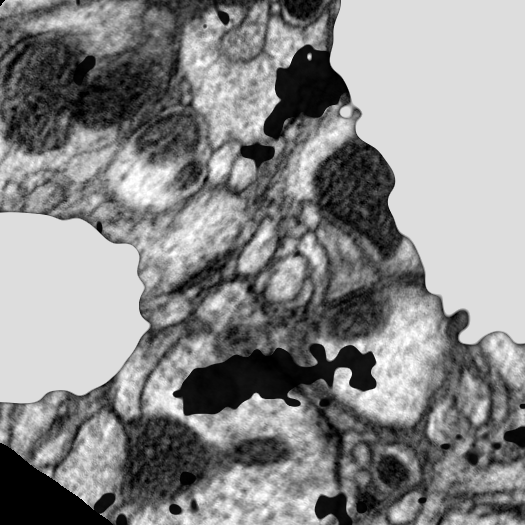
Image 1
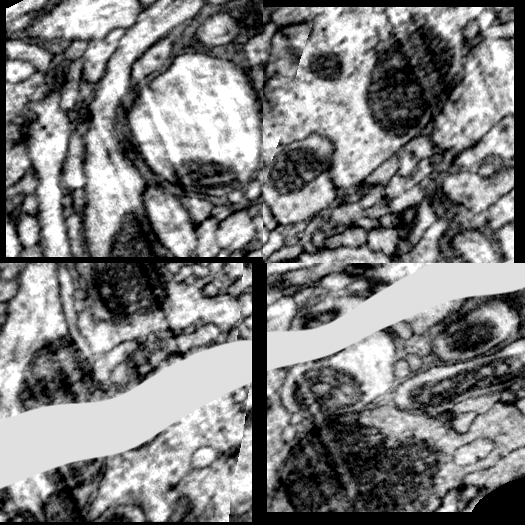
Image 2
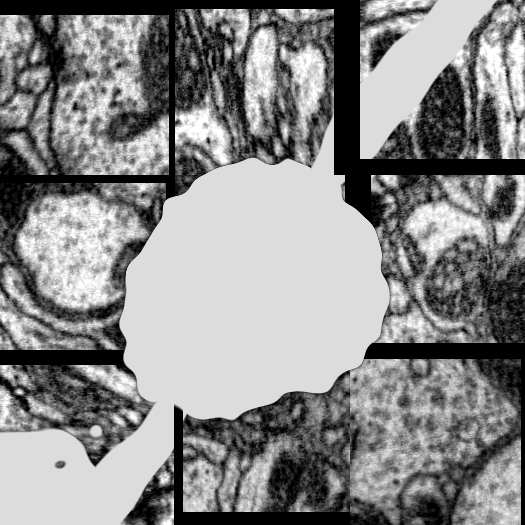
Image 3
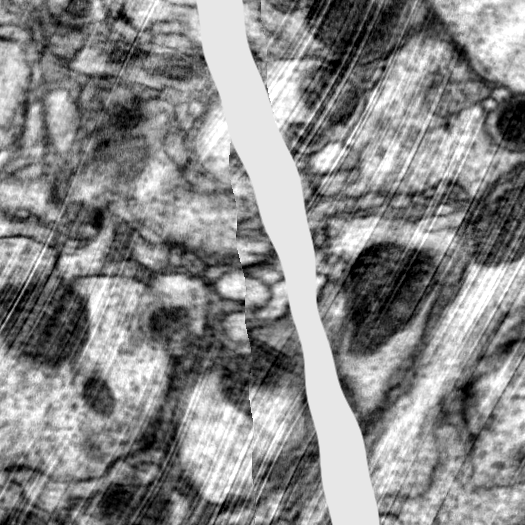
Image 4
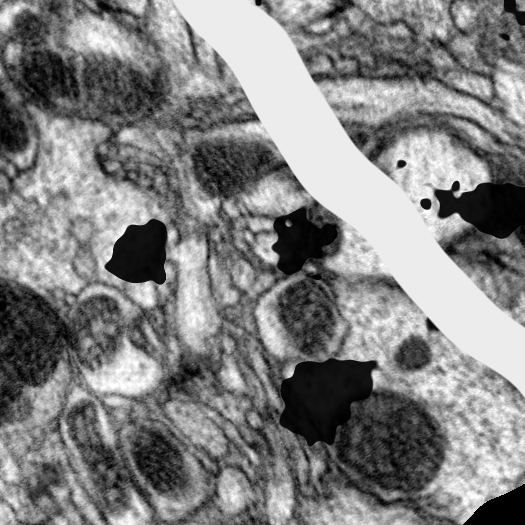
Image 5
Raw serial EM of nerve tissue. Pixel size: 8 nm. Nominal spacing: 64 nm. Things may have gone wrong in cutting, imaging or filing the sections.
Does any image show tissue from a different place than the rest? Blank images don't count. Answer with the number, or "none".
none

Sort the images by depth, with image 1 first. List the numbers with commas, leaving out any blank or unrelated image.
1, 4, 2, 5, 3

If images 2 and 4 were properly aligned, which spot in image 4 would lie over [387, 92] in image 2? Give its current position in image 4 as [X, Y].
[68, 327]

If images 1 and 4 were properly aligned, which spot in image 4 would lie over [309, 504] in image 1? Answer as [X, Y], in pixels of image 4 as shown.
[73, 458]

